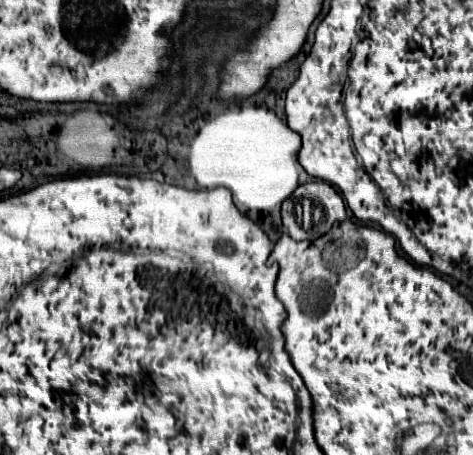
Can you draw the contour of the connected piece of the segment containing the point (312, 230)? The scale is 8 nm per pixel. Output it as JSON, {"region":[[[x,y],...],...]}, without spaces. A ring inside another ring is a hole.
{"region":[[[310,181],[300,185],[290,199],[282,203],[282,225],[284,231],[296,239],[296,241],[314,241],[322,235],[326,235],[334,223],[342,223],[346,219],[346,207],[342,197],[336,193],[336,189],[330,183],[324,181]],[[302,211],[302,217],[300,217]]]}

